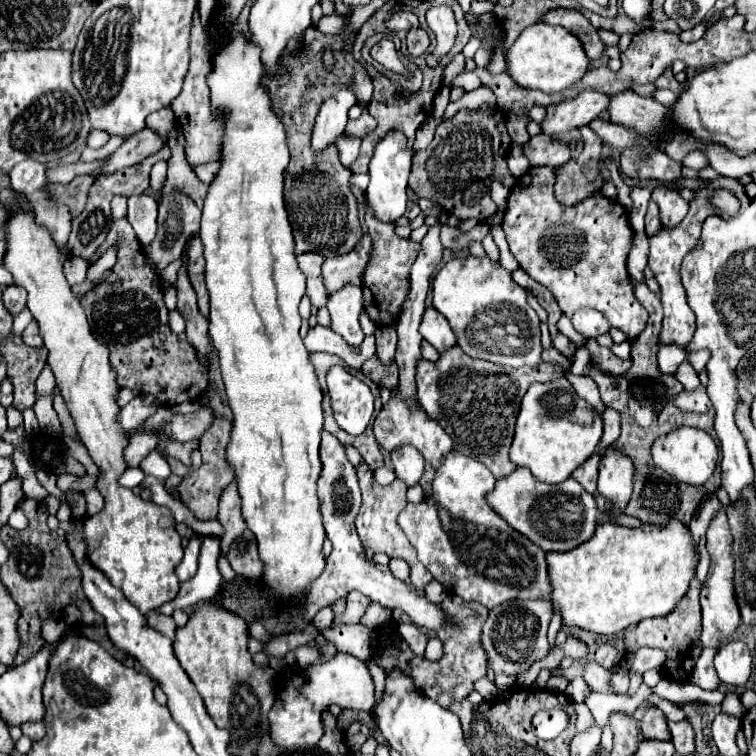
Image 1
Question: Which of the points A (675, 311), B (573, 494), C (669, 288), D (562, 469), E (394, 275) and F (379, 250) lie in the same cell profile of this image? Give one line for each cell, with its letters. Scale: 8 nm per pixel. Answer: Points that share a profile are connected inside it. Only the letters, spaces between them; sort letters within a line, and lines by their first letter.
A C
B
D
E F

